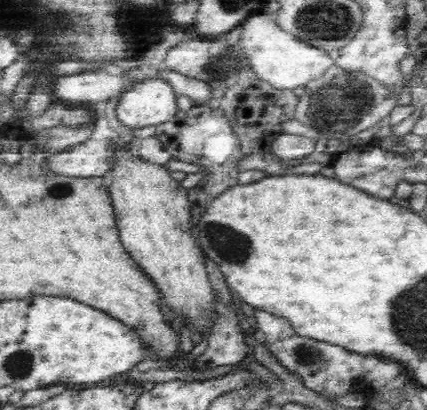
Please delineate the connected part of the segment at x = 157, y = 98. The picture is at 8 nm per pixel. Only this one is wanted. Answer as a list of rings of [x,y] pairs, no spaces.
[[[149,79],[117,99],[115,119],[131,130],[139,129],[167,121],[177,108],[171,85]]]

